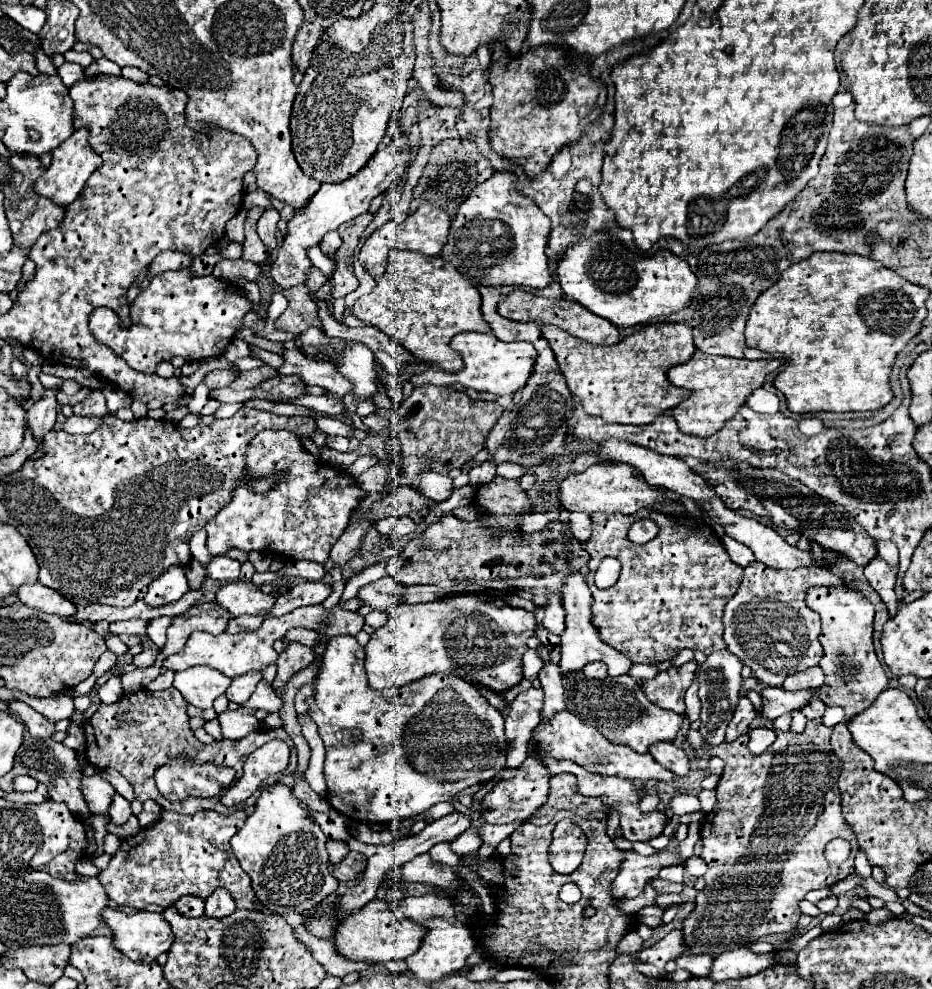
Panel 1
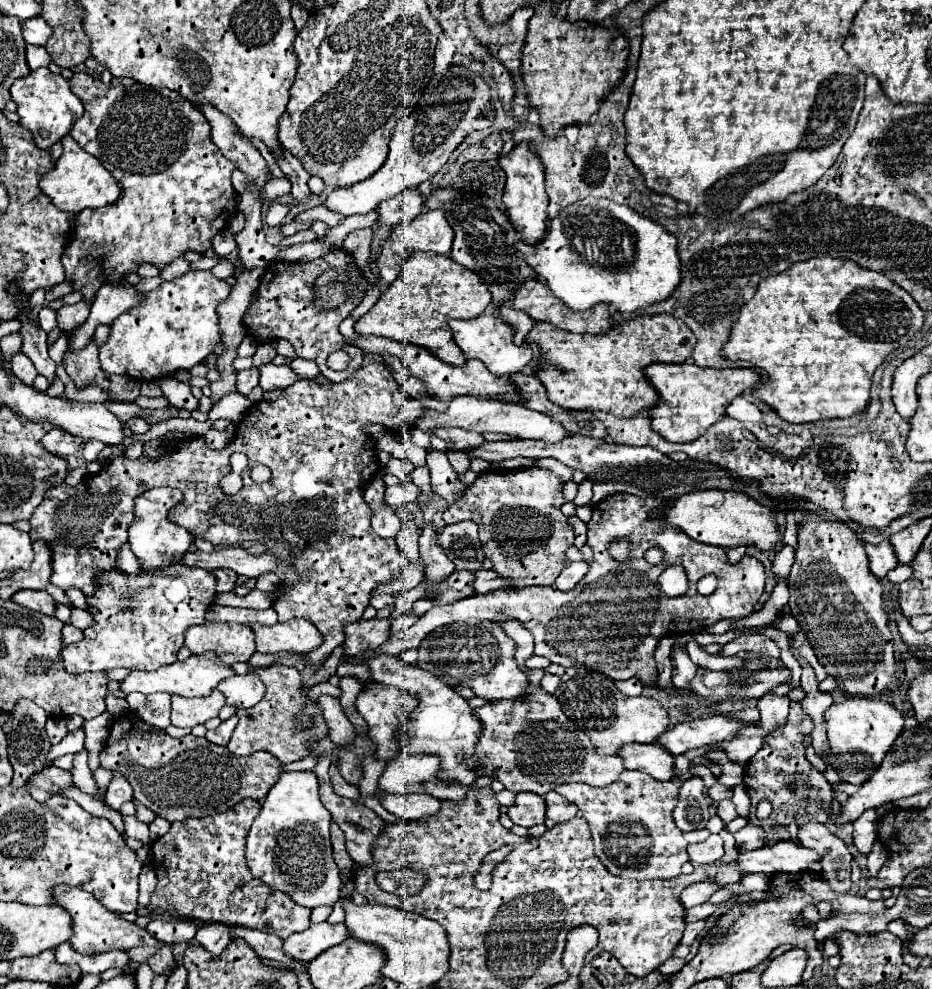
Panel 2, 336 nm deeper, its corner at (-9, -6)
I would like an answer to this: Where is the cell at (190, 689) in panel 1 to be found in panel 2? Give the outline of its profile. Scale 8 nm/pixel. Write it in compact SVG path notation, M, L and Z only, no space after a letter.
M213 690L205 698L171 698L171 724L179 728L193 728L215 718L225 706L225 698L219 690Z

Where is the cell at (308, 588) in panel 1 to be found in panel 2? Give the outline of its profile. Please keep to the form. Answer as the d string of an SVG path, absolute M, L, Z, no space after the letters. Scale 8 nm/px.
M453 572L449 580L437 586L437 598L433 598L433 604L451 604L473 596L475 594L473 582L475 582L473 572Z

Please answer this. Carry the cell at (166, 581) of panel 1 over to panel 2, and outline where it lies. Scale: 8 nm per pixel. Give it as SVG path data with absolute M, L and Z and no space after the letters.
M153 488L135 498L135 510L133 510L135 520L129 526L129 546L131 546L133 554L139 558L143 568L151 570L151 568L161 568L161 566L173 564L193 544L191 532L187 532L185 528L181 528L169 520L169 510L175 504L179 504L181 500L183 500L183 492L175 490L175 488Z

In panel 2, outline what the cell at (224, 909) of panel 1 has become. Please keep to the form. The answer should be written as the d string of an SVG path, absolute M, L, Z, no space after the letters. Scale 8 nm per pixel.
M227 924L201 926L201 930L197 930L195 938L207 952L211 952L213 956L219 956L229 944L229 926Z

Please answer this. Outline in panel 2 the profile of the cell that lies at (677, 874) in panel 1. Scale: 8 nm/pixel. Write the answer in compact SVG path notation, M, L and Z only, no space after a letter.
M623 770L619 774L619 780L603 788L593 788L589 784L563 784L557 786L555 792L565 796L583 812L583 818L587 820L595 842L595 856L613 876L621 876L629 880L651 880L651 878L669 880L681 874L681 866L689 860L689 856L687 856L687 842L683 838L683 832L677 830L673 822L673 810L677 806L677 796L679 796L679 784L675 780L659 782L655 778L649 778L647 774Z

